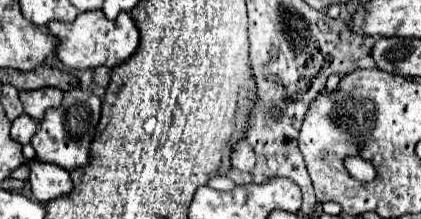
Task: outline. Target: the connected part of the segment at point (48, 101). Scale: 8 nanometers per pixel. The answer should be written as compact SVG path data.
M39 88L39 90L23 90L21 102L25 108L25 114L33 120L41 122L45 118L45 112L49 108L59 108L63 102L63 92L59 88Z

